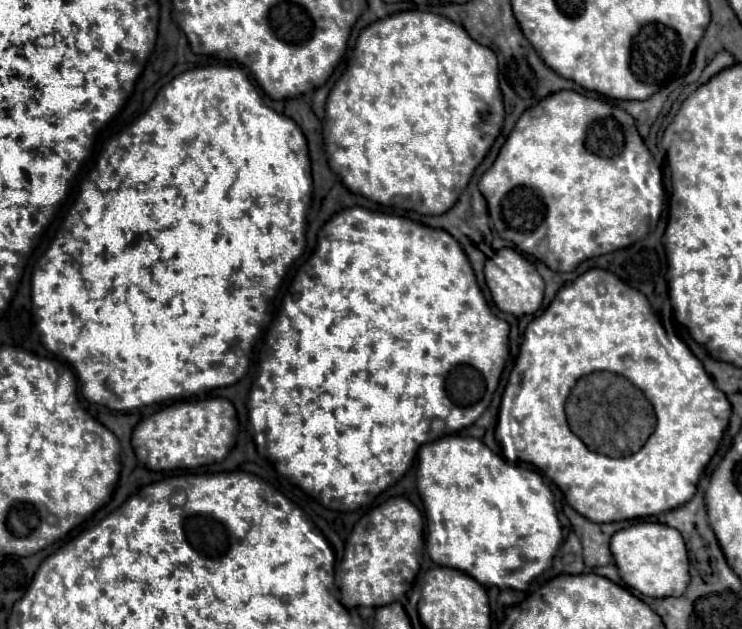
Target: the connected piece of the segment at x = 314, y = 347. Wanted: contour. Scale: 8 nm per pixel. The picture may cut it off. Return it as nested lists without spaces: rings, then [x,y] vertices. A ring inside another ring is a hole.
[[[350,207],[334,215],[318,233],[318,249],[308,259],[308,273],[299,273],[293,281],[302,282],[302,285],[294,285],[294,289],[284,297],[281,314],[268,331],[268,338],[271,339],[265,346],[270,346],[270,351],[266,352],[268,354],[260,363],[260,373],[252,388],[248,405],[257,452],[272,461],[280,475],[296,481],[312,499],[320,501],[324,507],[342,512],[348,509],[354,511],[360,506],[370,505],[378,493],[382,493],[388,485],[398,481],[408,471],[416,457],[416,451],[420,449],[418,441],[428,437],[440,439],[442,435],[470,427],[490,405],[492,393],[498,387],[504,361],[508,357],[510,329],[506,321],[498,319],[490,311],[482,291],[476,285],[476,277],[474,283],[472,277],[474,271],[470,267],[470,261],[466,259],[456,239],[444,229],[432,229],[406,217],[368,211],[364,207]]]

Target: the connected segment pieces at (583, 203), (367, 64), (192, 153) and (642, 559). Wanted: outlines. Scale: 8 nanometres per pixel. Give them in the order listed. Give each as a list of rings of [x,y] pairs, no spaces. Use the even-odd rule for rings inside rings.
[[[570,89],[552,93],[552,95],[544,97],[540,103],[536,103],[534,107],[530,107],[530,109],[526,109],[522,113],[522,117],[516,121],[514,131],[510,133],[510,137],[502,145],[494,165],[482,175],[482,179],[480,179],[480,193],[488,201],[488,213],[492,217],[492,223],[494,223],[494,229],[498,231],[498,235],[502,239],[506,239],[506,241],[512,241],[516,247],[520,247],[520,251],[534,255],[538,261],[546,263],[552,271],[574,271],[574,267],[578,263],[582,263],[584,259],[606,255],[606,253],[612,253],[616,249],[630,247],[636,241],[644,239],[650,229],[652,229],[652,223],[658,223],[667,199],[663,185],[662,169],[654,160],[648,147],[644,145],[632,115],[628,115],[620,107],[608,105],[605,99],[582,97],[580,93],[570,91]]]
[[[420,10],[394,13],[386,19],[380,19],[372,25],[368,25],[360,33],[344,75],[336,81],[334,89],[328,95],[323,126],[328,165],[336,175],[340,175],[342,183],[356,195],[364,195],[364,197],[368,197],[376,203],[382,203],[382,205],[393,206],[396,201],[397,208],[418,211],[422,215],[442,215],[456,203],[462,189],[468,185],[474,169],[480,165],[484,155],[487,155],[496,137],[498,137],[498,133],[501,132],[504,115],[504,103],[498,81],[497,57],[492,49],[476,43],[466,33],[466,29],[462,25],[458,25],[458,23],[454,23],[454,21],[450,21],[442,15]]]
[[[208,65],[184,71],[158,91],[150,109],[136,123],[104,143],[94,169],[80,185],[80,193],[70,207],[62,229],[38,261],[32,275],[32,303],[38,311],[38,331],[44,347],[74,367],[84,399],[106,405],[114,411],[186,399],[204,389],[228,387],[236,383],[244,377],[240,357],[248,353],[248,347],[266,321],[268,297],[274,297],[286,269],[300,257],[306,245],[304,223],[306,197],[310,191],[312,173],[308,163],[308,147],[300,127],[292,119],[266,107],[256,87],[240,67]]]
[[[650,521],[634,523],[626,529],[620,529],[612,537],[610,547],[622,581],[628,587],[636,589],[638,593],[660,599],[660,597],[682,597],[684,591],[688,589],[690,583],[688,551],[680,531],[676,531],[674,527]]]

